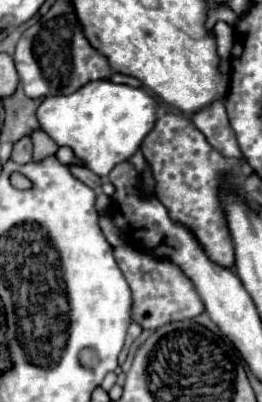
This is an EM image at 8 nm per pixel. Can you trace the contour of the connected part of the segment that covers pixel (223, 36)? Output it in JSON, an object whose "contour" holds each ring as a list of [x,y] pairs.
{"contour":[[[218,21],[214,27],[214,33],[217,41],[217,53],[221,59],[229,59],[231,49],[235,42],[235,33],[233,27],[224,21]]]}

